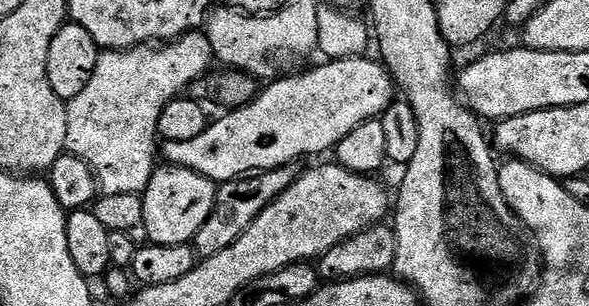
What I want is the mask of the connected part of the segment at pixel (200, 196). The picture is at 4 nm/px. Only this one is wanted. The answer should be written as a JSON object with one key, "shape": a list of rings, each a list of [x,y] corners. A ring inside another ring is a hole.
{"shape":[[[168,163],[156,167],[155,173],[149,178],[149,186],[141,194],[145,206],[145,230],[148,241],[165,246],[191,244],[197,230],[201,230],[209,214],[213,214],[216,191],[216,181],[193,170]]]}

